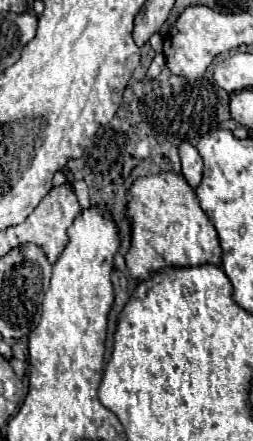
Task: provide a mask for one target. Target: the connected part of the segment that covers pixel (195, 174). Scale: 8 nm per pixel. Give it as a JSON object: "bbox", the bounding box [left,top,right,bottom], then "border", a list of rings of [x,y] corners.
{"bbox":[179,142,203,188],"border":[[[183,142],[179,146],[179,154],[183,164],[183,178],[189,182],[191,188],[197,188],[203,178],[203,158],[199,156],[197,148],[191,146],[189,142]]]}

